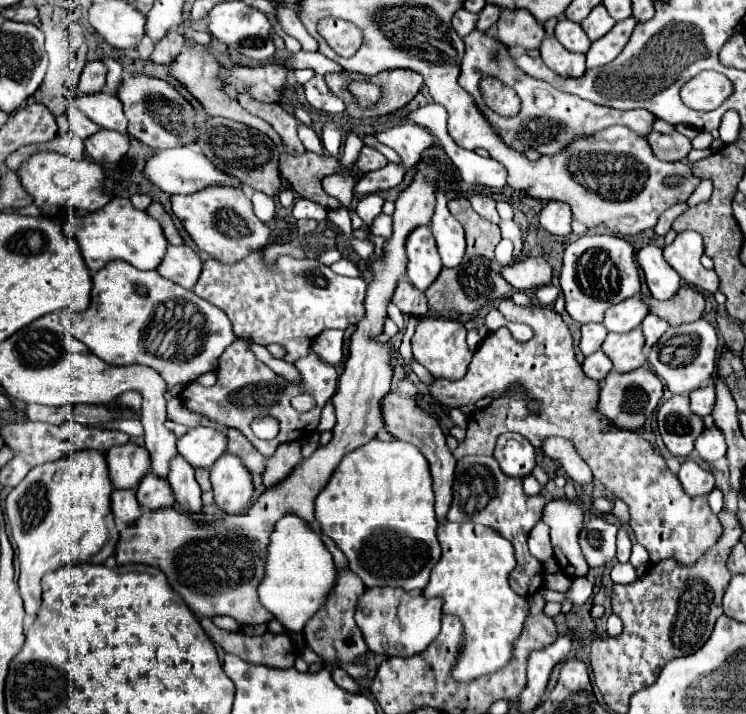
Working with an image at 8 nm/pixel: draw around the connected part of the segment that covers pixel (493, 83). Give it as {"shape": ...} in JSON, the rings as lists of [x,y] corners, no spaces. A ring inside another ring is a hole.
{"shape":[[[483,79],[481,81],[481,95],[483,95],[483,99],[485,99],[485,103],[487,103],[487,107],[489,109],[493,109],[495,113],[499,113],[499,115],[517,115],[517,109],[519,109],[519,99],[517,99],[517,93],[511,89],[511,87],[507,87],[507,85],[503,85],[503,83],[499,83],[499,79]]]}

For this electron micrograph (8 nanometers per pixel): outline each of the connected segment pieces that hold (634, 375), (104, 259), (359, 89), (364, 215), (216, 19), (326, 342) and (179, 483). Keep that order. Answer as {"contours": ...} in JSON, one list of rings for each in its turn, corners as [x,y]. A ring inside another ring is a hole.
{"contours":[[[[643,367],[633,369],[629,373],[611,371],[601,383],[601,395],[599,395],[597,409],[615,427],[621,427],[623,431],[637,431],[651,417],[651,413],[659,405],[661,397],[663,397],[663,383],[661,383],[661,379],[657,379],[657,375],[653,371],[643,369]]],[[[113,197],[103,209],[87,213],[83,217],[75,217],[71,225],[75,229],[73,235],[81,247],[85,265],[91,273],[117,259],[127,261],[137,269],[157,269],[167,251],[167,239],[159,221],[149,217],[145,211],[135,209],[131,201],[123,197]]],[[[351,79],[349,81],[349,93],[355,97],[355,101],[359,103],[359,107],[361,109],[369,109],[369,107],[373,107],[379,99],[381,99],[381,87],[377,87],[377,85],[373,85],[373,83],[369,83],[369,81],[355,81],[355,79]]],[[[373,193],[373,195],[365,195],[365,197],[361,197],[359,199],[359,203],[357,203],[357,215],[363,219],[363,223],[373,223],[373,219],[381,213],[381,209],[383,209],[383,197],[379,197],[377,193]]],[[[229,1],[229,3],[217,3],[209,15],[207,15],[207,31],[213,39],[217,39],[221,45],[229,47],[231,51],[253,55],[255,61],[265,61],[273,57],[275,47],[271,41],[271,23],[265,15],[261,15],[257,9],[245,5],[243,1]]],[[[329,329],[323,331],[321,335],[315,337],[313,341],[313,351],[323,363],[337,365],[343,359],[343,331],[339,329]]],[[[177,455],[177,459],[173,459],[171,463],[171,471],[169,471],[169,485],[173,489],[175,501],[177,505],[191,513],[191,515],[199,515],[201,513],[201,487],[195,481],[195,469],[189,467],[189,463]]]]}

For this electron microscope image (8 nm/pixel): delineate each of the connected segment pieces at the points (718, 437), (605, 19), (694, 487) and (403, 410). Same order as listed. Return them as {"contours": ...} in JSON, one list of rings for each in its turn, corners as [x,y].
{"contours":[[[[717,427],[705,429],[695,441],[695,449],[703,461],[713,463],[713,461],[725,457],[725,451],[727,451],[725,437],[721,435],[721,431]]],[[[601,3],[585,17],[585,21],[581,21],[581,27],[591,41],[597,41],[599,37],[603,37],[613,25],[615,21],[609,17],[607,9]]],[[[683,461],[681,469],[679,469],[679,481],[685,489],[687,495],[697,497],[697,495],[707,495],[711,493],[711,489],[715,487],[715,479],[711,475],[711,471],[703,469],[699,463],[695,461]]],[[[401,381],[399,387],[395,391],[391,391],[389,395],[385,395],[385,399],[383,399],[383,419],[385,419],[385,427],[389,429],[389,433],[395,439],[413,443],[425,455],[425,459],[429,461],[431,477],[433,477],[433,491],[435,491],[435,517],[437,517],[439,523],[443,523],[445,517],[447,517],[447,511],[451,507],[455,457],[445,445],[445,435],[441,431],[439,423],[417,407],[415,395],[417,395],[417,387],[411,381]]]]}

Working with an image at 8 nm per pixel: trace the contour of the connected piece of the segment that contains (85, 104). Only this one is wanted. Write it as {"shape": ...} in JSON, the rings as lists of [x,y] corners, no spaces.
{"shape":[[[107,93],[77,95],[75,105],[99,127],[127,133],[127,117],[123,113],[121,101],[115,95],[107,95]]]}

